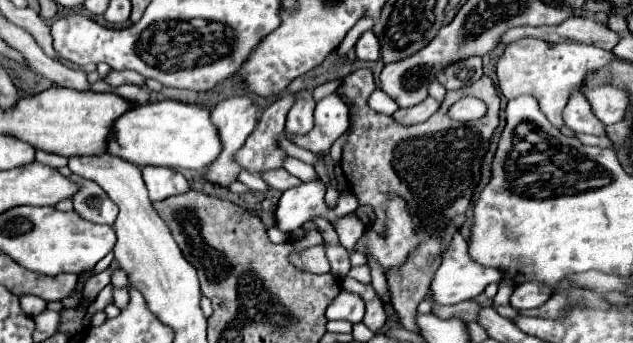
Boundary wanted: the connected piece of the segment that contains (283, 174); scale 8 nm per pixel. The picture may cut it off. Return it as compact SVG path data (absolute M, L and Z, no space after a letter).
M279 168L279 170L273 170L273 172L263 172L261 178L271 186L271 188L277 188L277 190L289 190L291 186L297 186L301 184L299 178L291 176L285 168Z

